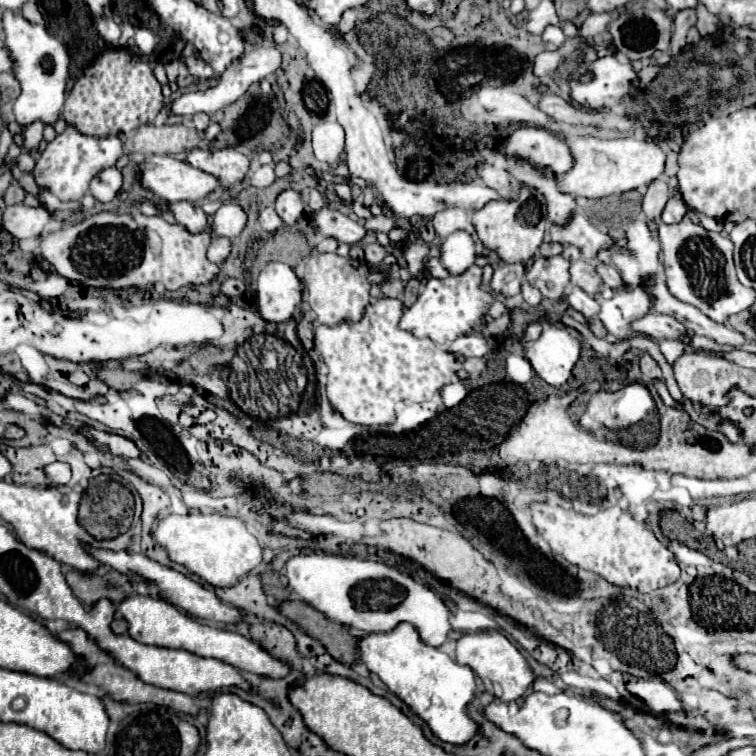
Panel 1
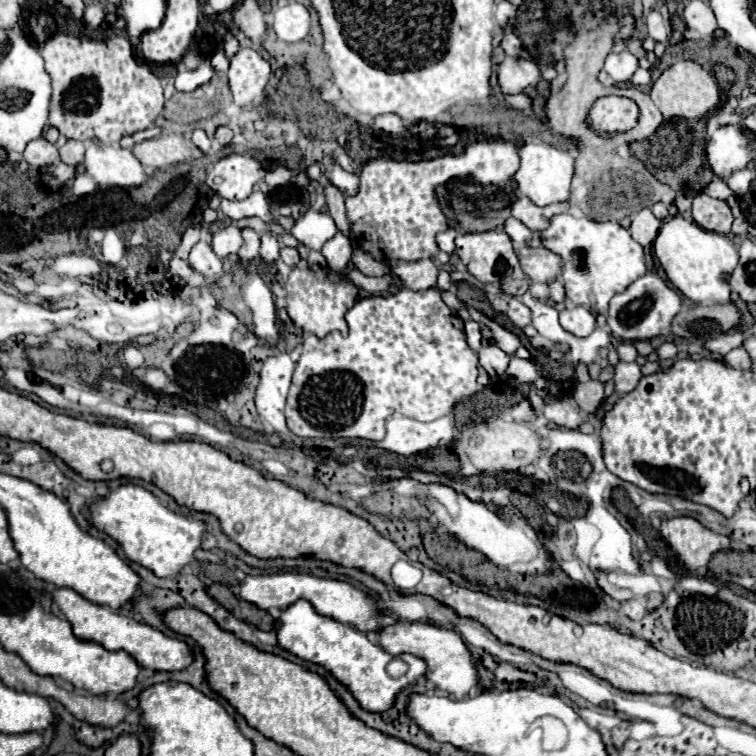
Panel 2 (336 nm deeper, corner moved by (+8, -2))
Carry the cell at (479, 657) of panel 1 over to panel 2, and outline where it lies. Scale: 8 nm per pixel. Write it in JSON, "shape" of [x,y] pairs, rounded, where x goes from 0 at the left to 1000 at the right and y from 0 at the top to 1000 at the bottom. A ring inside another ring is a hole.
{"shape":[[[528,820],[519,829],[508,829],[503,835],[503,853],[521,869],[532,864],[545,864],[566,877],[566,898],[577,903],[579,911],[611,925],[632,906],[632,882],[624,872],[624,864],[619,861],[616,851],[601,832],[587,832],[577,829],[566,823],[542,823]]]}

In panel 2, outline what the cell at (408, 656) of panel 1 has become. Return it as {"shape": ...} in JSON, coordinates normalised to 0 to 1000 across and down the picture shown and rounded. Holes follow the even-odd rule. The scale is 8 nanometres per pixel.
{"shape":[[[397,792],[386,803],[373,808],[373,813],[368,816],[365,840],[368,840],[370,856],[394,866],[402,874],[413,874],[413,877],[431,882],[452,906],[458,906],[468,917],[468,922],[474,925],[474,930],[481,938],[495,940],[495,943],[513,940],[521,933],[524,919],[529,919],[529,914],[534,909],[550,903],[566,888],[566,880],[561,872],[556,872],[550,866],[534,866],[532,872],[534,872],[534,877],[540,877],[540,890],[526,898],[516,896],[511,890],[511,880],[521,869],[513,861],[508,861],[505,856],[487,848],[487,843],[481,837],[471,835],[468,829],[421,811],[415,806],[415,800],[405,792]]]}

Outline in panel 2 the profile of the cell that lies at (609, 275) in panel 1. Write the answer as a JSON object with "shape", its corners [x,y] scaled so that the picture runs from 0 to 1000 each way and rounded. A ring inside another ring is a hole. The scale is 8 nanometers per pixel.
{"shape":[[[854,361],[841,374],[836,374],[825,388],[812,390],[804,406],[804,433],[812,443],[833,451],[862,448],[886,435],[889,422],[902,406],[902,393],[889,382],[870,361]]]}

